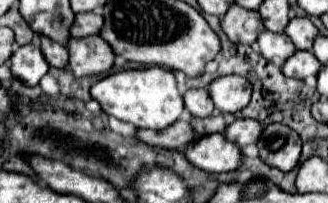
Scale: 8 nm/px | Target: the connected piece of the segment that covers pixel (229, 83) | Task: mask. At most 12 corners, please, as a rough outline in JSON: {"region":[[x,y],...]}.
{"region":[[225,75],[209,85],[221,113],[239,113],[251,101],[251,83]]}

